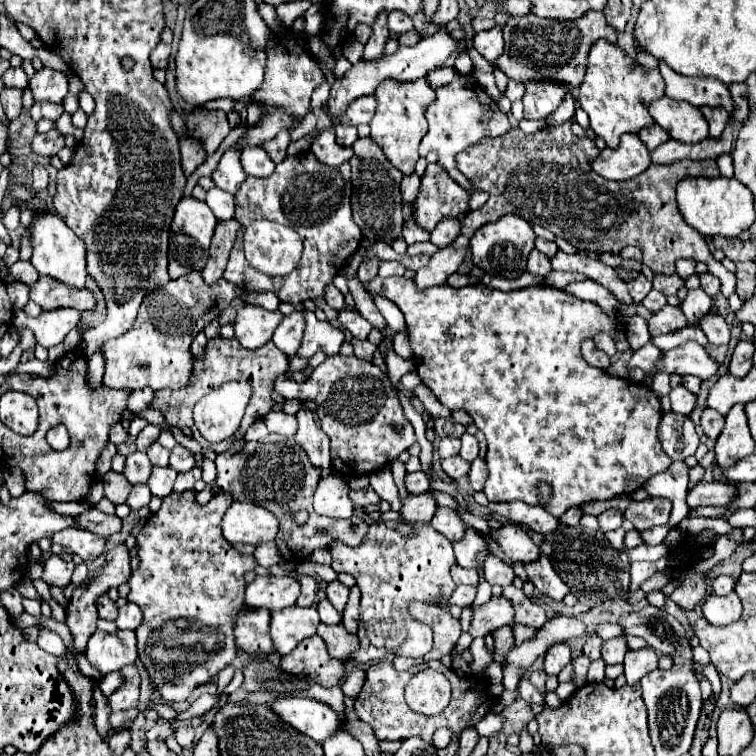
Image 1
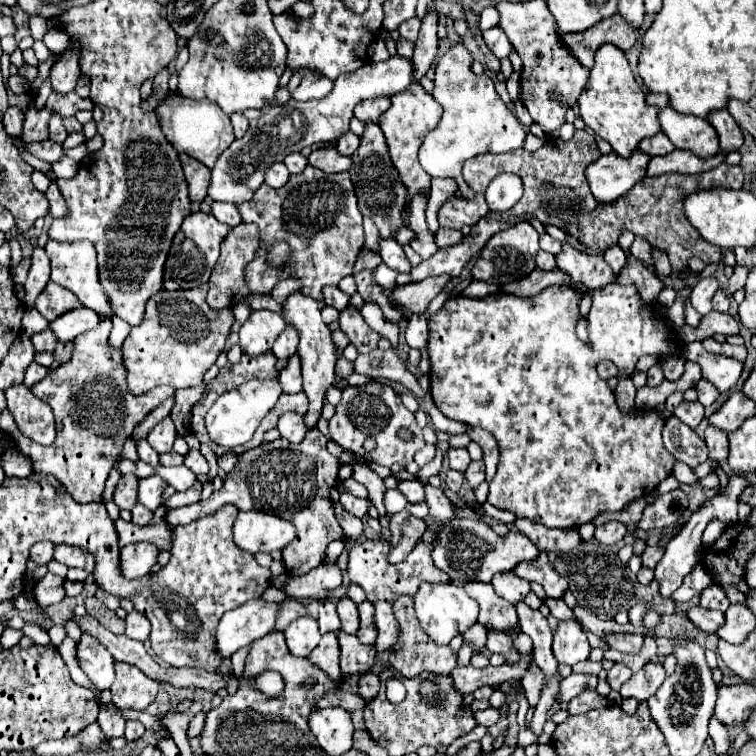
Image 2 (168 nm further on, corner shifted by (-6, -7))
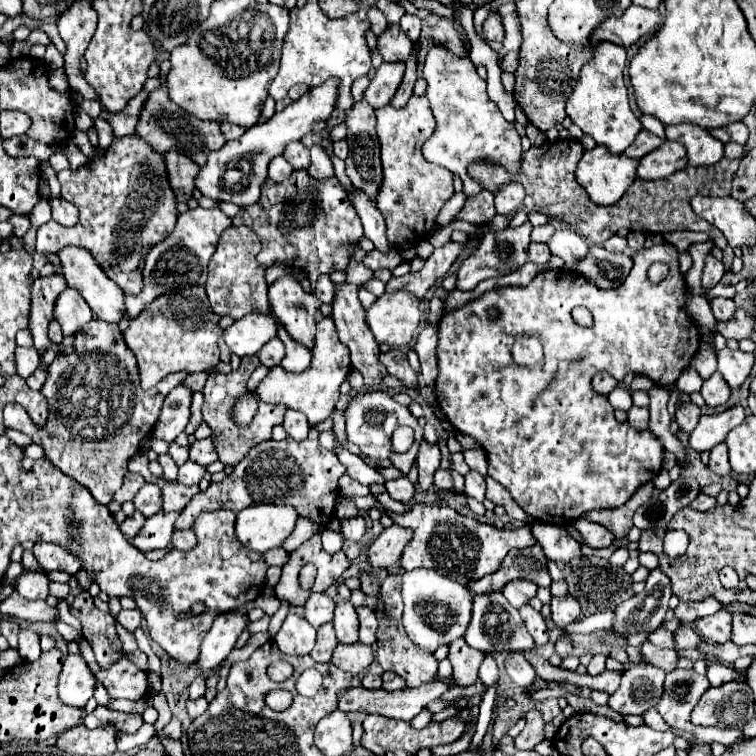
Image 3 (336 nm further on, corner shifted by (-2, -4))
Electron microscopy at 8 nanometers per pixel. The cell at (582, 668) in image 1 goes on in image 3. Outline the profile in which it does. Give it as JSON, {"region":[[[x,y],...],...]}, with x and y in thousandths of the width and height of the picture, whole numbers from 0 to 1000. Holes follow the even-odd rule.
{"region":[[[710,939],[700,940],[696,944],[696,959],[688,974],[680,976],[680,984],[685,992],[705,992],[706,981],[714,984],[720,979],[720,952],[717,952],[717,944]],[[693,979],[698,984],[693,984]]]}

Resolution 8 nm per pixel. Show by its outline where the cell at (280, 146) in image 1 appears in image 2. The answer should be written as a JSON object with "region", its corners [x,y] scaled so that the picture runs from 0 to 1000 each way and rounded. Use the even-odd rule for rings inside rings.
{"region":[[[384,202],[384,205],[376,210],[376,218],[381,221],[384,229],[399,229],[399,224],[407,218],[407,210],[405,210],[399,202]]]}

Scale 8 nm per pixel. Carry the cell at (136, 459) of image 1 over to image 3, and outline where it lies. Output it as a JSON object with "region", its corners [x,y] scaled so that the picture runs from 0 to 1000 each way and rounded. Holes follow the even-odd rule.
{"region":[[[193,638],[193,640],[183,648],[183,653],[180,653],[180,659],[177,659],[177,669],[180,669],[180,675],[185,675],[193,685],[198,685],[198,683],[204,683],[206,677],[212,677],[212,675],[214,675],[214,648],[212,648],[212,643],[204,640],[204,638]]]}

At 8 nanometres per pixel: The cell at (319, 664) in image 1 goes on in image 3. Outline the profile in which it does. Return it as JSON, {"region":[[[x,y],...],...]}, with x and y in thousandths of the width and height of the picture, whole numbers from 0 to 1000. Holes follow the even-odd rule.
{"region":[[[434,823],[431,828],[421,831],[421,844],[418,844],[418,854],[410,862],[415,876],[437,876],[437,865],[442,862],[442,854],[447,852],[444,839],[442,839],[442,828],[439,823]]]}

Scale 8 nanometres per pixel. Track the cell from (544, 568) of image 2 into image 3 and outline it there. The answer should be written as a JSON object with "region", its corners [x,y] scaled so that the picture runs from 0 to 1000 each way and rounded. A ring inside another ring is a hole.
{"region":[[[701,722],[693,728],[675,728],[669,741],[664,743],[661,754],[653,759],[646,759],[643,765],[632,770],[622,770],[616,778],[624,786],[638,786],[638,783],[656,783],[664,780],[664,775],[675,767],[683,765],[696,765],[704,767],[712,775],[728,778],[728,759],[725,759],[725,738],[717,730],[717,722]]]}

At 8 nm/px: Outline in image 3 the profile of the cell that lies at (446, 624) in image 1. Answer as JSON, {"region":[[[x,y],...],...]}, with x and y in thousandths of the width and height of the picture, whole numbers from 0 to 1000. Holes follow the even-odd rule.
{"region":[[[513,759],[513,765],[505,770],[505,780],[503,780],[503,791],[500,791],[500,802],[497,802],[497,815],[500,815],[500,860],[497,860],[497,873],[503,876],[503,881],[508,886],[524,889],[532,897],[537,897],[537,905],[542,910],[556,907],[561,902],[569,902],[577,897],[577,886],[579,886],[579,873],[574,870],[574,865],[558,860],[556,854],[550,854],[534,836],[532,828],[532,765],[529,759]]]}

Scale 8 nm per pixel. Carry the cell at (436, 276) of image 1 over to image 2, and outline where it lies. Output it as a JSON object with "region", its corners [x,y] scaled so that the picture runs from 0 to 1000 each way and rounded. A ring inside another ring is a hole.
{"region":[[[566,366],[556,374],[540,374],[540,377],[524,377],[519,385],[519,398],[524,401],[526,411],[540,414],[561,414],[569,398],[587,382],[593,374],[593,366]]]}

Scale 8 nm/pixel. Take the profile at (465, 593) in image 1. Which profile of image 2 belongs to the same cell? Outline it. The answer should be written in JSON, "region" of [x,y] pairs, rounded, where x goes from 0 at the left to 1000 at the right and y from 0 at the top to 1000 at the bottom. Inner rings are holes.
{"region":[[[561,769],[545,792],[548,792],[548,808],[553,816],[553,824],[558,827],[558,835],[579,853],[593,853],[598,843],[619,835],[632,819],[632,798],[611,779],[611,774],[603,774],[603,771],[569,774]]]}

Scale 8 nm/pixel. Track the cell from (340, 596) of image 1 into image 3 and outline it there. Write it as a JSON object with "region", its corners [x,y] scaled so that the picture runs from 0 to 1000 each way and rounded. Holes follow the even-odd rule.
{"region":[[[452,794],[444,799],[442,831],[450,849],[458,849],[458,852],[474,849],[474,815],[463,794]]]}

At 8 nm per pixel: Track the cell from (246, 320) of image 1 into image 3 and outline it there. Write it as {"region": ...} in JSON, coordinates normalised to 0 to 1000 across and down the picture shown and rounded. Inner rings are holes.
{"region":[[[333,413],[312,423],[304,434],[299,434],[296,450],[312,471],[323,474],[339,468],[365,442],[368,442],[368,426],[360,415]]]}

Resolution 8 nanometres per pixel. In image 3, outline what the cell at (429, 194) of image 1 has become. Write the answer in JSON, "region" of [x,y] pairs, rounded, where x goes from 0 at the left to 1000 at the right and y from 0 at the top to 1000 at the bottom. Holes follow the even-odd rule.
{"region":[[[638,251],[627,262],[616,262],[614,275],[606,280],[603,291],[614,291],[622,296],[643,296],[656,283],[653,278],[653,259],[646,251]]]}

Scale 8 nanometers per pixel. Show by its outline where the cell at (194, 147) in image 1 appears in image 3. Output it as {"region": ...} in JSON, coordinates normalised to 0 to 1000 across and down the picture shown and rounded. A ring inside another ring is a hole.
{"region":[[[220,201],[220,225],[225,230],[225,243],[230,246],[230,257],[235,262],[235,267],[249,267],[254,262],[254,251],[257,238],[262,233],[265,220],[259,214],[254,214],[249,206],[238,204],[238,201]]]}

